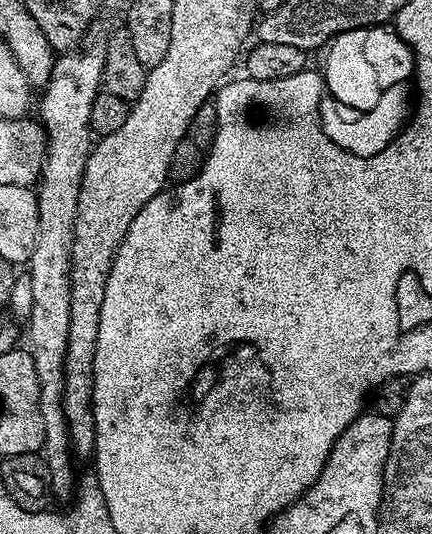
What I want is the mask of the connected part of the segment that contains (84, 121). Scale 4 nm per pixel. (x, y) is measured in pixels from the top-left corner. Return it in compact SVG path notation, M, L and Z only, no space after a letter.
M101 40L94 41L91 45L83 44L77 51L63 52L54 62L50 82L41 90L40 120L46 130L46 157L42 161L42 176L36 186L38 238L28 262L33 302L25 344L36 363L36 379L40 383L40 415L46 424L44 453L46 464L50 466L50 487L55 498L66 497L70 492L71 496L76 489L75 482L74 485L70 482L70 457L66 454L68 434L62 406L64 355L68 351L68 323L72 315L70 268L76 207L84 167L92 148L92 99L96 99L100 92L105 54L106 47Z

